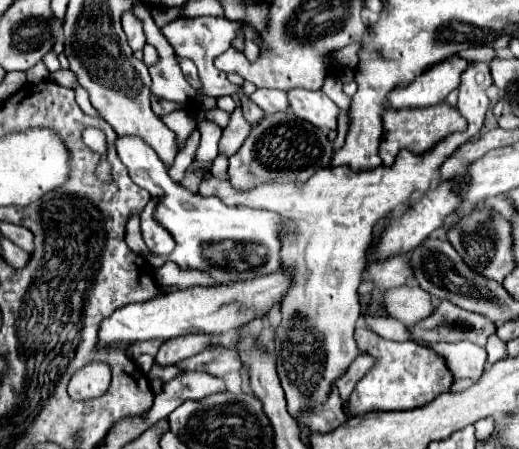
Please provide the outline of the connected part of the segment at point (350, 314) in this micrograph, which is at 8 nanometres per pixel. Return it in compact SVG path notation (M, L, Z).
M470 62L458 88L457 109L466 120L466 132L451 134L424 156L414 156L402 150L396 162L386 168L368 172L352 172L348 166L322 168L306 182L294 184L262 184L250 190L234 190L230 178L216 178L210 174L200 182L202 196L218 196L226 206L262 208L280 214L294 222L298 234L282 238L282 266L280 272L294 274L294 286L280 302L282 322L276 328L276 356L278 376L286 392L288 412L298 414L300 408L314 402L324 402L330 386L338 380L350 362L358 356L354 330L360 318L358 286L366 264L366 248L372 240L374 222L390 216L398 204L408 204L414 190L426 192L432 178L438 178L438 166L470 138L474 138L490 109L487 90L492 84L486 62Z

